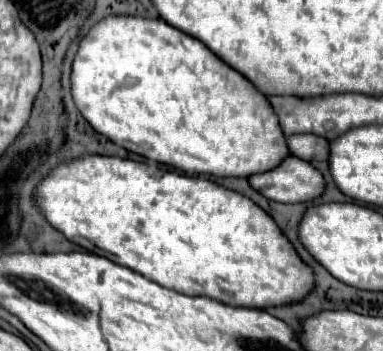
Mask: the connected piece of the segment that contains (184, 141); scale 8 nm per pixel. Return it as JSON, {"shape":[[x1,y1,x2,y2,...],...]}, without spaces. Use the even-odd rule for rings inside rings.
{"shape":[[107,17,93,25,93,29,83,37,79,51,73,59,73,73,71,73,71,83,73,83,73,99,81,115,91,123,91,127,105,137,109,137,113,143,119,147,133,151,141,157,147,157,151,161,169,165,173,169,179,169,187,175,215,175,215,177,251,177,253,173,265,173,265,169,273,169,273,165,281,163,281,157,291,155,285,141,285,133,277,121,277,115,271,113,273,109,269,107,267,97,255,89,253,83,249,83,239,71,231,69,225,61,221,61,213,51,209,51,201,41,185,35,183,31,167,25,163,19,145,19,145,17]]}

